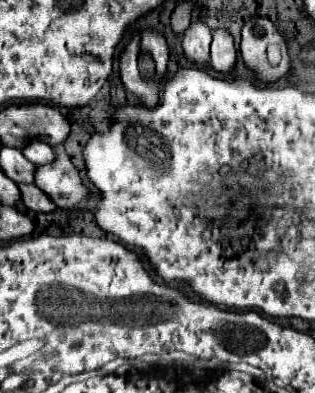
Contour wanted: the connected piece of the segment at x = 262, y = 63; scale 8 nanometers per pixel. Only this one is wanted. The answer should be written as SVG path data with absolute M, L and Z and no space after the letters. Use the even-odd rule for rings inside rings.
M252 18L242 28L242 42L240 42L240 54L250 72L256 74L256 78L264 84L272 84L280 80L288 68L290 58L286 52L286 42L274 28L274 24L268 18ZM270 44L278 44L282 50L282 60L278 66L270 66L266 58L266 50Z

